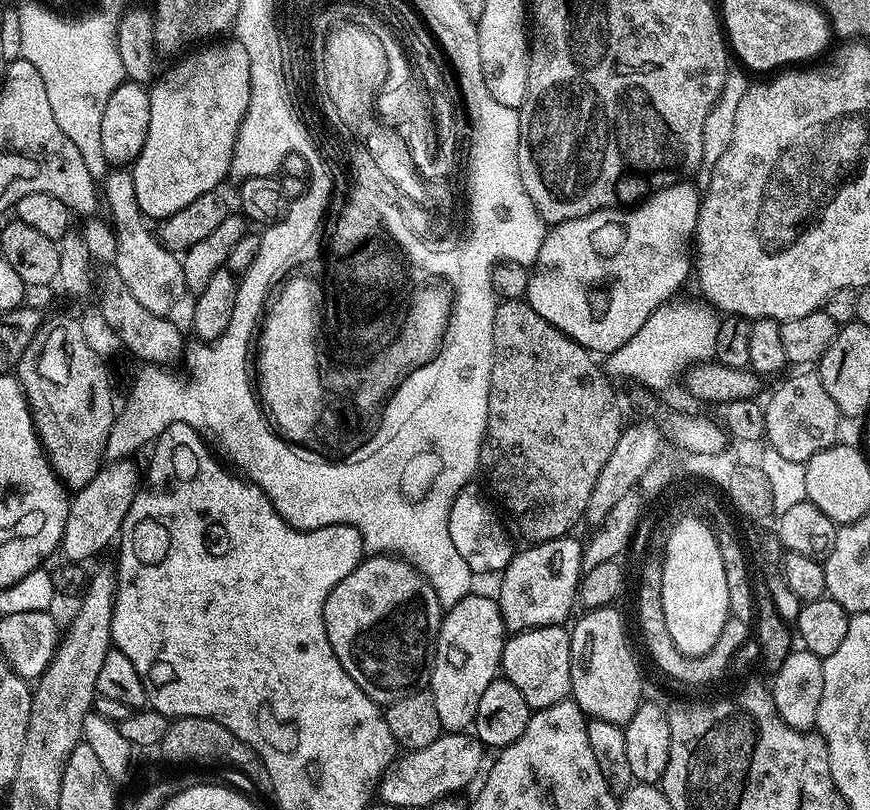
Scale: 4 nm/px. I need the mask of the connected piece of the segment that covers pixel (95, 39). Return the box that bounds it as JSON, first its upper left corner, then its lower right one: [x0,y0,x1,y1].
[18,4,126,181]

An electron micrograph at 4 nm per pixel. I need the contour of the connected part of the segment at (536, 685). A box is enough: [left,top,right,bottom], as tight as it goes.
[500,626,572,710]

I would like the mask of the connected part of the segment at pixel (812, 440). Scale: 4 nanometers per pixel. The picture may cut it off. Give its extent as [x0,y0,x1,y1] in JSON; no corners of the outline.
[764,370,842,464]

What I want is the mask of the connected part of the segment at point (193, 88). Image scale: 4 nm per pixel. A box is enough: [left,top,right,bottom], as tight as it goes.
[131,38,250,222]

